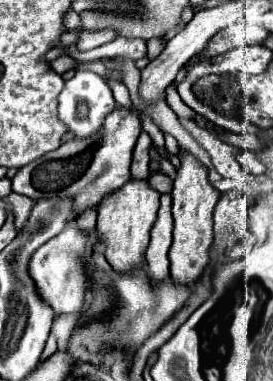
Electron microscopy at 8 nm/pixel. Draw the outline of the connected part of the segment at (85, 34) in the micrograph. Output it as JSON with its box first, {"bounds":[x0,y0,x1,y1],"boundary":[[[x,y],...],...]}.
{"bounds":[76,29,118,51],"boundary":[[[85,29],[80,32],[78,43],[76,47],[80,51],[88,51],[88,49],[94,49],[94,47],[100,47],[108,41],[114,41],[118,37],[118,31],[116,29],[102,29],[98,33],[92,33]]]}

